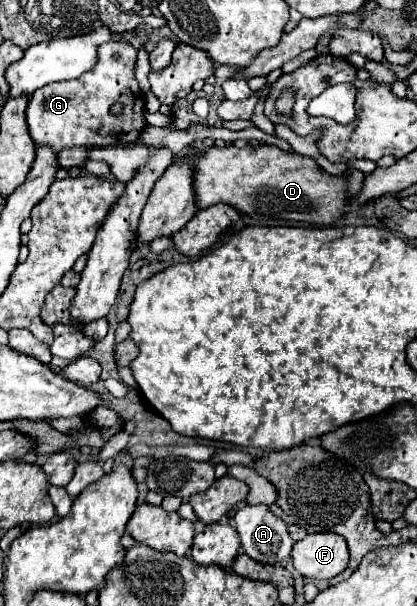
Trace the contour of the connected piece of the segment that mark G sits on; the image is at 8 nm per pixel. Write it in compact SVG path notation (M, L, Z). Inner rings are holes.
M110 41L98 49L98 63L82 73L74 81L50 83L36 89L30 97L26 117L30 135L38 145L52 145L56 153L64 147L108 147L108 145L130 145L138 141L144 129L144 99L134 77L136 49L124 41ZM114 103L122 103L124 109L118 115L110 113Z

